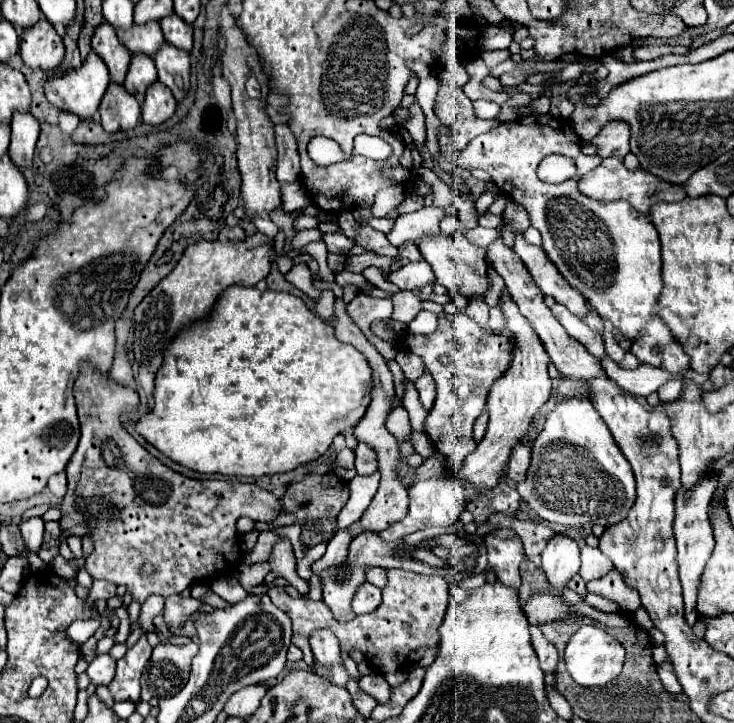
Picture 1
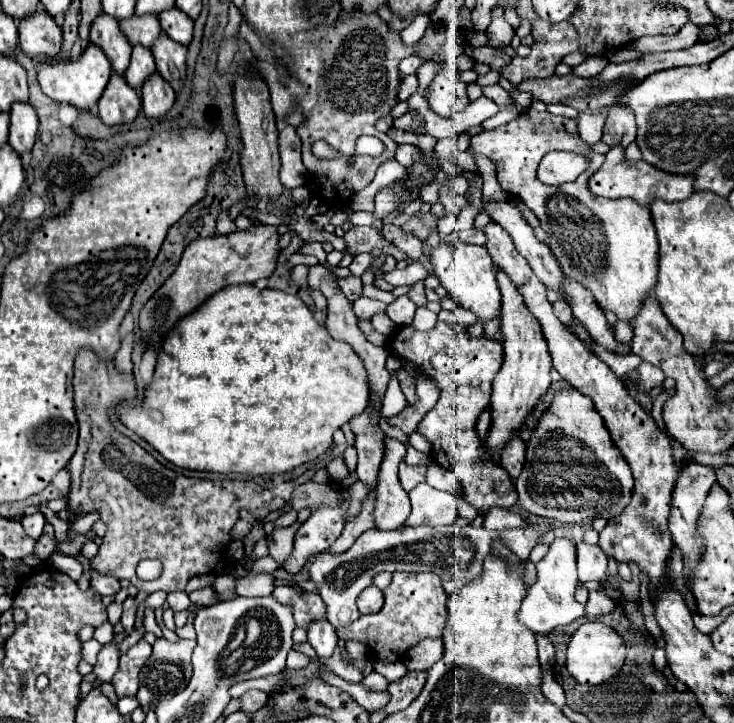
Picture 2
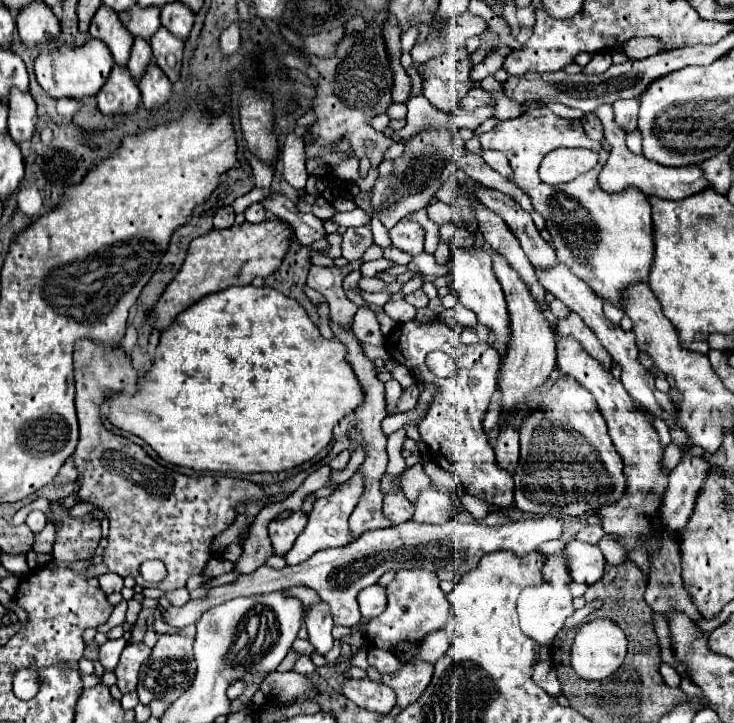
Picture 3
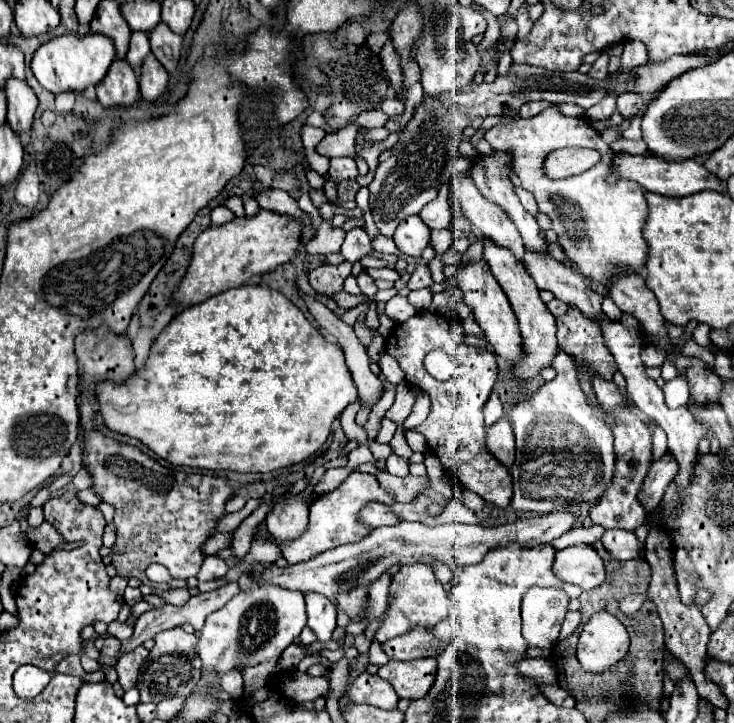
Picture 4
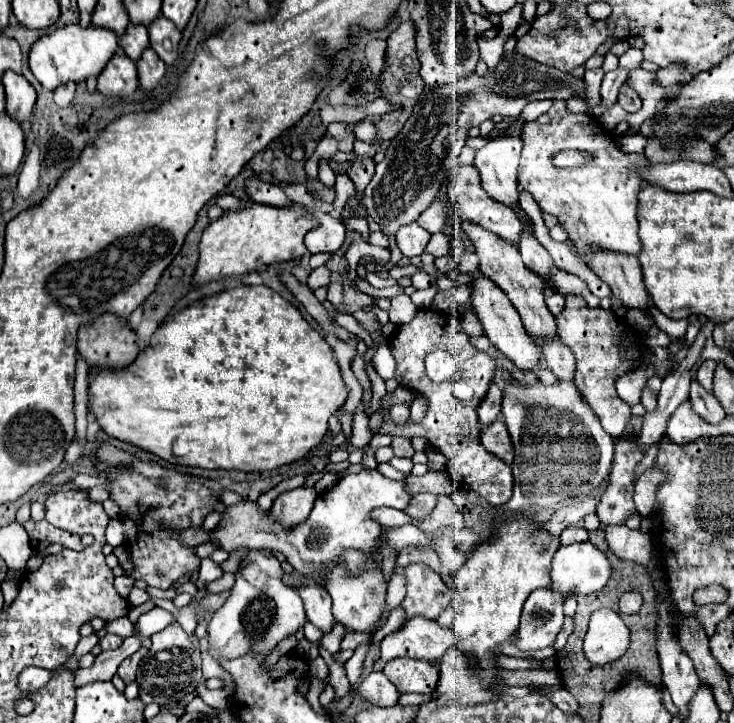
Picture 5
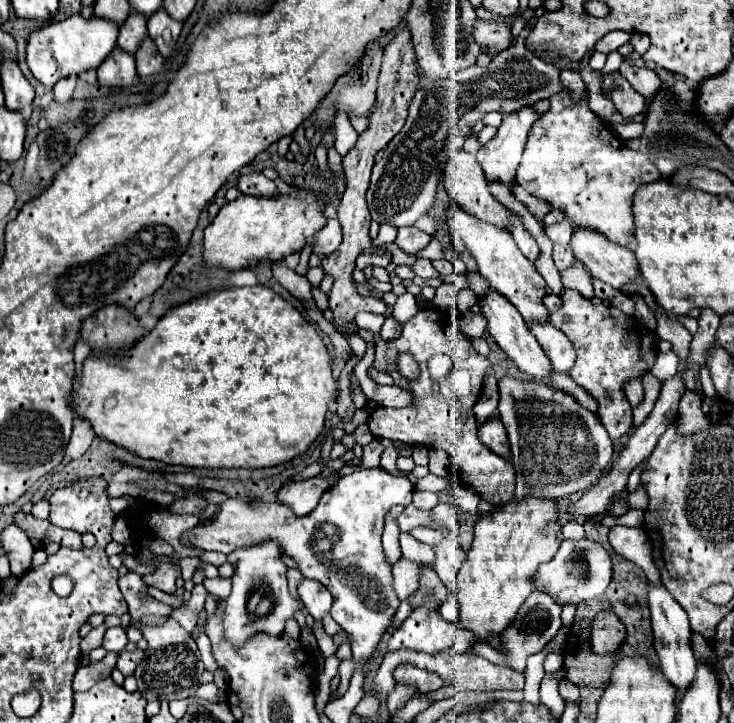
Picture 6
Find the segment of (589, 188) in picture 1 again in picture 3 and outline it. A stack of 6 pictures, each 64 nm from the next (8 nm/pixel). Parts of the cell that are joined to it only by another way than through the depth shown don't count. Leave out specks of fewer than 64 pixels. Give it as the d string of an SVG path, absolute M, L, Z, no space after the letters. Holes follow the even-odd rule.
M610 104L600 106L594 114L602 120L606 142L612 144L608 162L604 164L604 168L600 170L600 176L598 176L598 186L600 186L604 192L618 194L618 192L624 192L626 188L636 188L636 190L640 190L646 198L658 196L658 198L664 198L664 200L684 200L684 198L688 198L688 196L704 190L704 176L702 176L702 172L700 172L698 166L664 168L664 166L656 164L656 162L646 160L644 156L634 156L634 154L626 148L624 132L620 132L620 128L616 128L616 124L614 124L614 120L612 120L612 106L610 106Z

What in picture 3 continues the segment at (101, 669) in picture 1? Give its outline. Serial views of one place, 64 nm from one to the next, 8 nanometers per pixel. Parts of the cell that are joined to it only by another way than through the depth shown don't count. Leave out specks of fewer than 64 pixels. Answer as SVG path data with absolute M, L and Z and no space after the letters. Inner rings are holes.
M124 638L108 640L104 646L100 646L98 658L100 658L100 664L102 664L104 670L108 670L108 672L114 672L114 670L116 670L118 658L120 658L124 646L126 646L126 640L124 640Z

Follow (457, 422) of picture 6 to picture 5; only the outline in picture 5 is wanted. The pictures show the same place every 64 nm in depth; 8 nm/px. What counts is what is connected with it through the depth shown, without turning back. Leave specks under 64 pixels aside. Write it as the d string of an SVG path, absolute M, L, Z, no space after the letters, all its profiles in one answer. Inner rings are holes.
M418 310L418 314L408 324L398 326L394 334L390 334L388 348L398 364L396 380L402 386L426 396L428 412L420 424L404 424L404 426L396 426L386 416L380 428L380 434L392 434L392 436L404 436L404 438L414 438L414 436L426 438L438 452L446 456L448 472L454 478L454 482L486 498L492 506L506 504L512 496L512 472L508 464L504 464L500 458L490 456L486 448L482 448L480 420L476 414L480 402L484 400L492 384L492 378L496 372L494 360L486 352L480 352L471 345L468 335L461 326L460 318L449 317L442 325L442 316L432 310ZM438 348L442 348L444 352L460 360L460 370L448 382L442 382L442 384L432 382L424 370L424 356L428 352L436 352Z

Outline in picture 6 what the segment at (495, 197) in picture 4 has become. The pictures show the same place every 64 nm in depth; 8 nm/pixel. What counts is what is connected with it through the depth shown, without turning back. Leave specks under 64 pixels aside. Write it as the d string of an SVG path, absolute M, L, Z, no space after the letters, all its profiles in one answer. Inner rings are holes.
M522 108L520 112L506 116L496 136L478 150L478 164L482 166L488 184L504 184L508 190L514 188L526 136L536 118L532 108Z

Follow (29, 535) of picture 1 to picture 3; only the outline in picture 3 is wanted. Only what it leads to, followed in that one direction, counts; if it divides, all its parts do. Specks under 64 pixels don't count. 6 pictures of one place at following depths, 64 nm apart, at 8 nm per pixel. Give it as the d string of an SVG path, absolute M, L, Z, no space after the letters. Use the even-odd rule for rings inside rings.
M34 510L34 512L28 514L26 524L28 524L28 528L30 528L34 534L38 534L38 532L46 526L46 516L44 516L40 510Z

